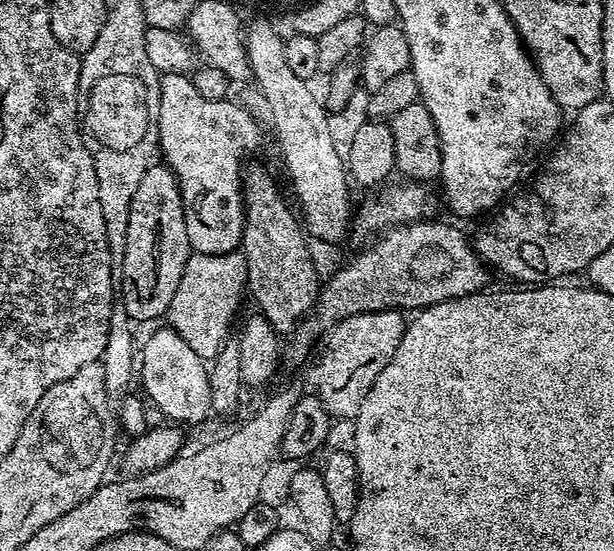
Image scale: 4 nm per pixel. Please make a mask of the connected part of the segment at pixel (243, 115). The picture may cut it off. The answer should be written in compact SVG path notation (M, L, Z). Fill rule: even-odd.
M163 73L160 80L160 115L158 116L158 148L160 157L174 173L182 197L184 223L187 224L190 248L194 253L224 255L233 253L242 243L242 157L254 153L262 141L262 129L246 109L233 105L230 99L204 99L196 91L193 80L185 73Z

